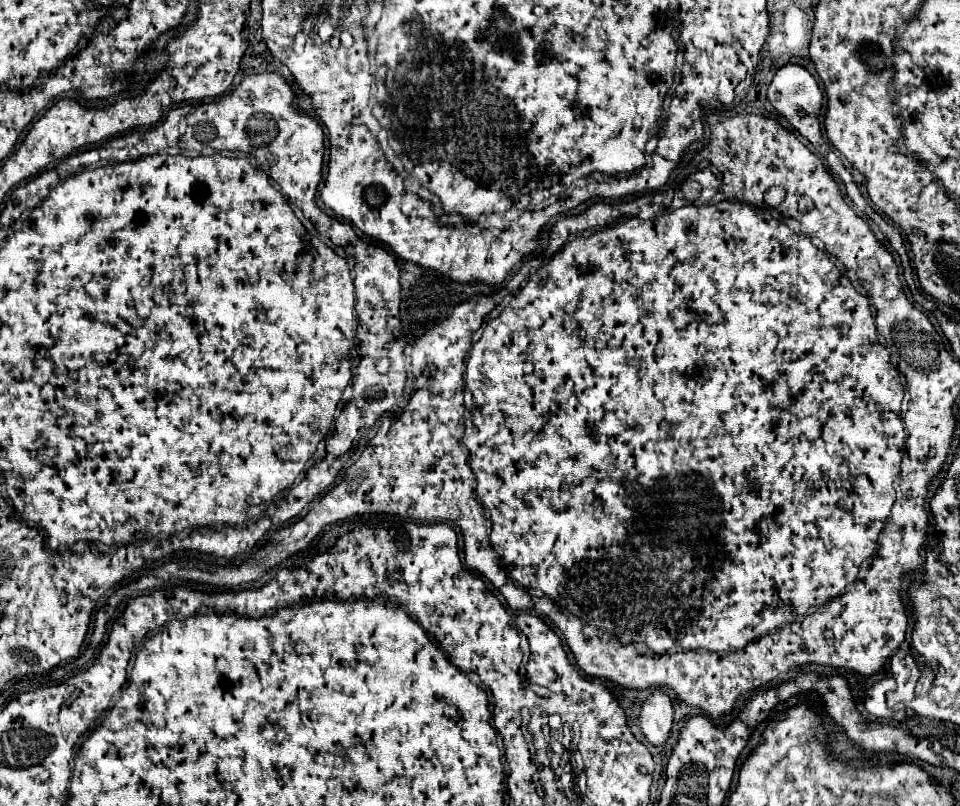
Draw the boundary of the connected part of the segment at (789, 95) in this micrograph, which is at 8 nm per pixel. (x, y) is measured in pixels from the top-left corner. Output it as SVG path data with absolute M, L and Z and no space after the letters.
M787 64L783 66L771 86L769 86L769 100L771 104L777 108L777 112L781 116L785 116L793 128L803 136L807 138L815 148L819 148L825 140L823 140L823 134L821 134L821 124L819 124L819 112L821 112L821 106L823 106L823 92L817 84L817 80L811 76L811 72L799 64Z

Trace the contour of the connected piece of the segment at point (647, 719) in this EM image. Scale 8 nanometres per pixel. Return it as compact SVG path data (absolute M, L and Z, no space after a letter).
M655 690L641 708L641 716L639 716L639 726L645 734L645 738L653 744L653 746L661 746L665 744L665 740L669 738L671 732L671 724L673 724L673 706L671 706L671 698L667 692L663 690Z

